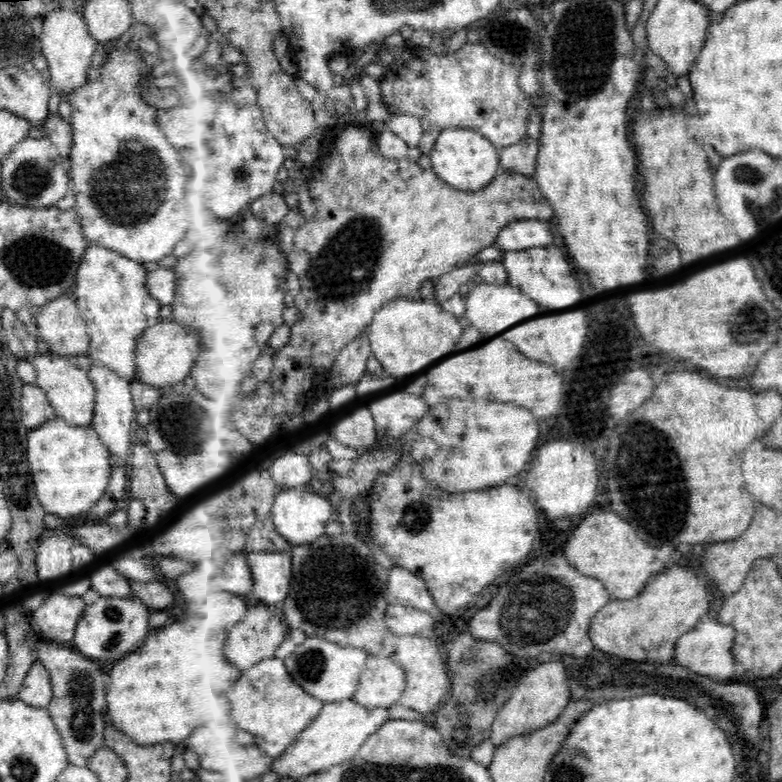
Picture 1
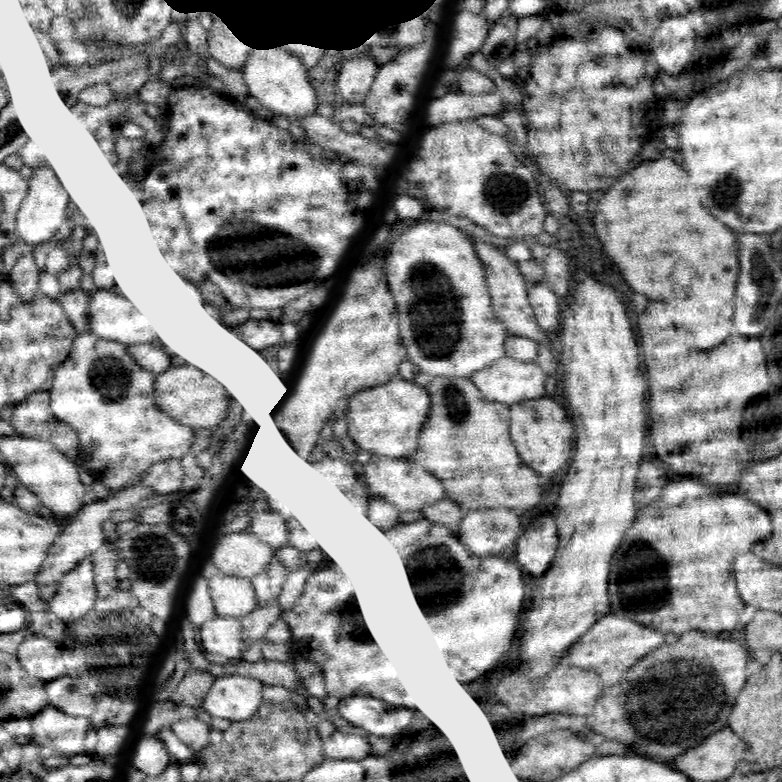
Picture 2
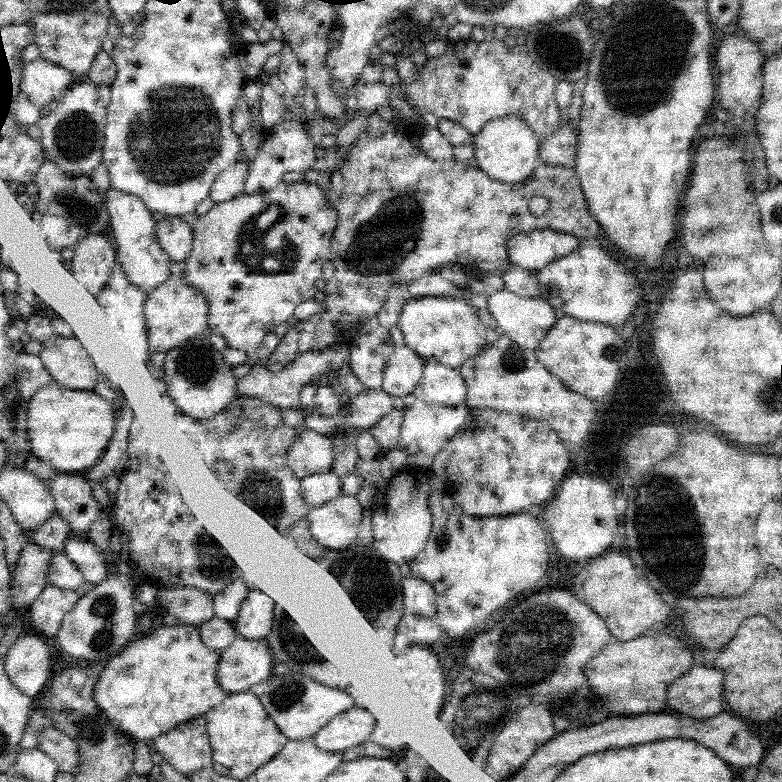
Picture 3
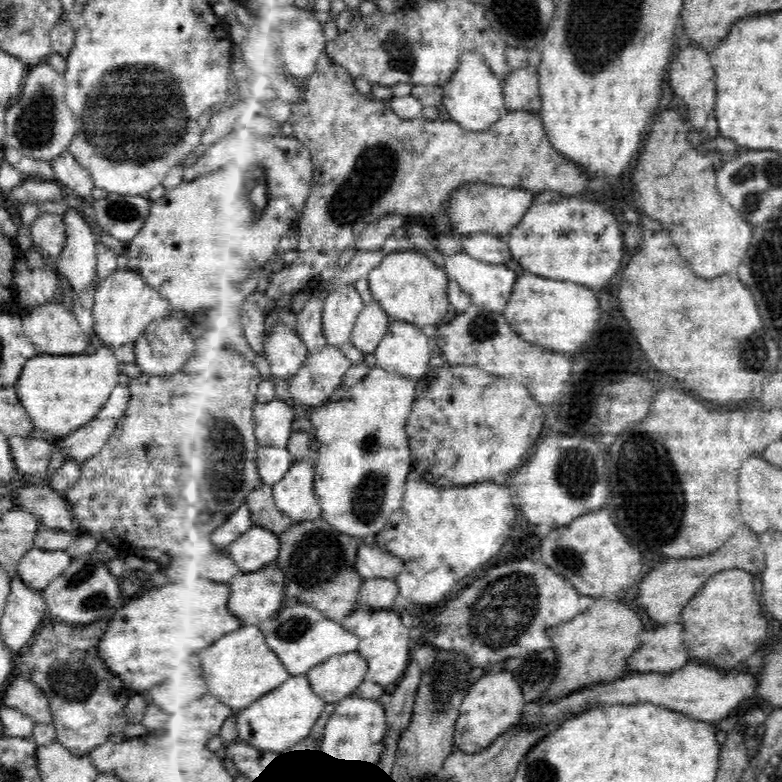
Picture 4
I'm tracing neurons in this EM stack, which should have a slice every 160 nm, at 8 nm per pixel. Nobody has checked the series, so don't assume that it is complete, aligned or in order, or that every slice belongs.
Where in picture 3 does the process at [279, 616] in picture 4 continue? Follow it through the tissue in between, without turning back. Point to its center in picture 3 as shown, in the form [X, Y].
[300, 707]

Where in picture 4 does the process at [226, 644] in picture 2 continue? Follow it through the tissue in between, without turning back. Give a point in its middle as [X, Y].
[295, 496]

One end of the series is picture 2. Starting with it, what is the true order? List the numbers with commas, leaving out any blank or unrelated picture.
2, 1, 3, 4

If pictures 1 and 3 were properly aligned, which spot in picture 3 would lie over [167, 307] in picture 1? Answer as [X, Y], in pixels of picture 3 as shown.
[199, 264]

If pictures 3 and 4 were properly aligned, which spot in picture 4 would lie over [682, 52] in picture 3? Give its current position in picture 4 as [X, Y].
[638, 26]

